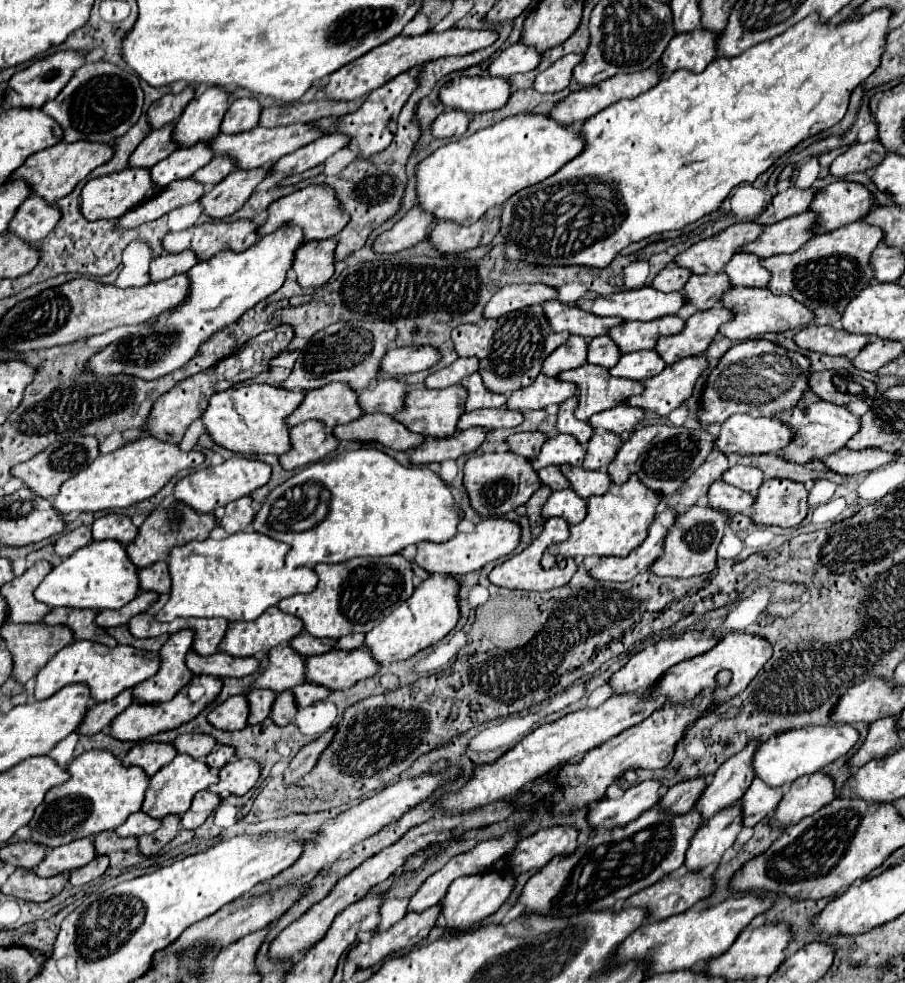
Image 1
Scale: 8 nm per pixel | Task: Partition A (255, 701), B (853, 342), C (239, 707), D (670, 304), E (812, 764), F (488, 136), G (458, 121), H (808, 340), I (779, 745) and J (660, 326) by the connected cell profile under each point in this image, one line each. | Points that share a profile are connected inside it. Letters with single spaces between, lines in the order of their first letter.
A
B H
C
D
E I
F
G
J

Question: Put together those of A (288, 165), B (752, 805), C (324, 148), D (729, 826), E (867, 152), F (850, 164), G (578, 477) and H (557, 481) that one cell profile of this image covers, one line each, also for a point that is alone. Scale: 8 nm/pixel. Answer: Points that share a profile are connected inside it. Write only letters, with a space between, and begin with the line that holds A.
A C
B
D
E F
G
H

